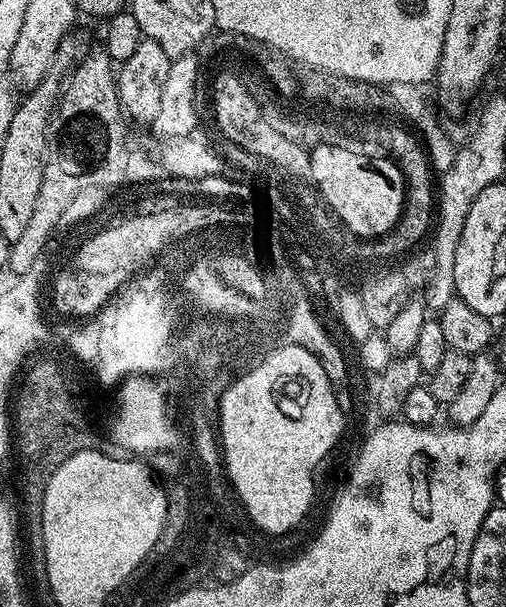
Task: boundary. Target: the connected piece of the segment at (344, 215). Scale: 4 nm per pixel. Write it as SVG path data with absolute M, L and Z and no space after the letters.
M322 147L316 151L315 176L311 182L320 190L323 205L332 215L345 223L347 230L358 233L361 239L375 239L391 231L400 220L400 210L404 207L402 185L396 171L388 168L388 163L380 163L374 157L344 157L342 153L330 155Z

